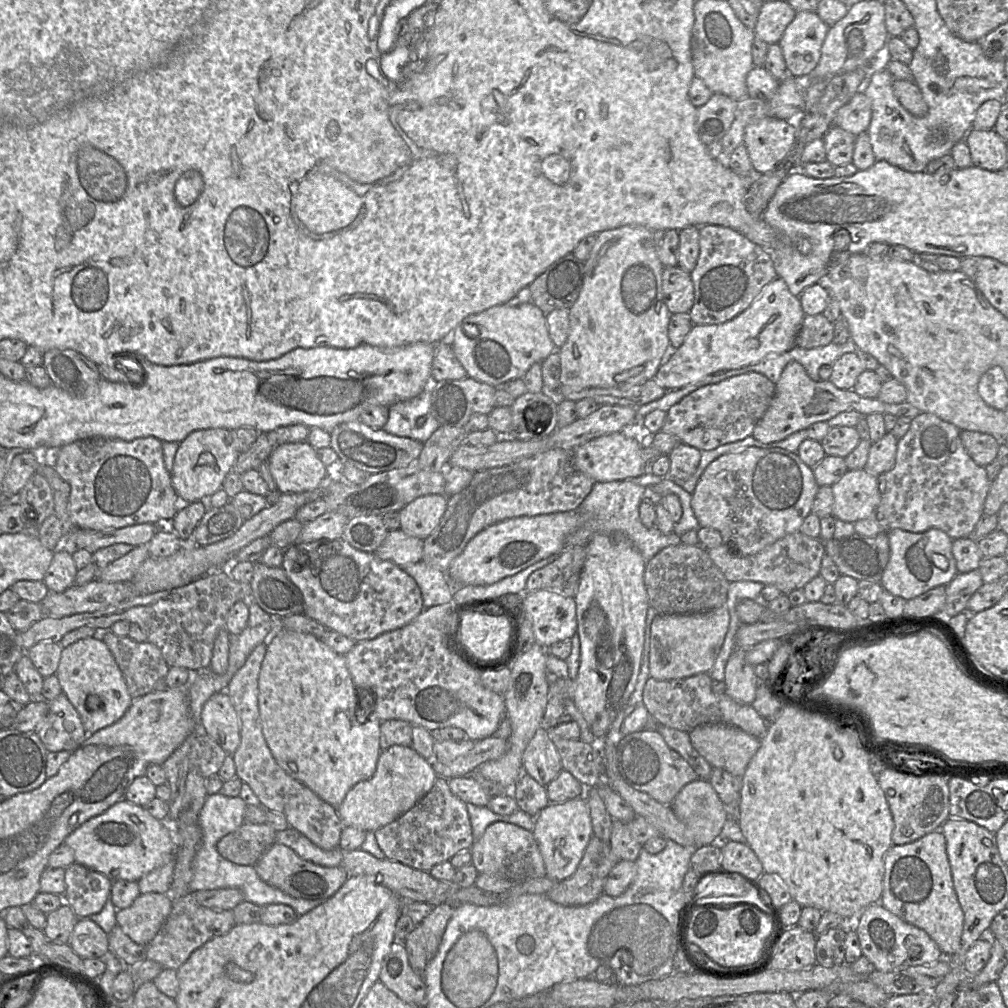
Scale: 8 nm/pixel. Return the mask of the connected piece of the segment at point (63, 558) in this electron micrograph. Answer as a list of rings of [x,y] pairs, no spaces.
[[[60,547],[54,551],[42,582],[49,592],[62,592],[74,584],[77,570],[69,550]]]

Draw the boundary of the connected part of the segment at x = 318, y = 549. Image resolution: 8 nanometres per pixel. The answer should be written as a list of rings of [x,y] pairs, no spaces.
[[[343,538],[292,544],[283,551],[281,568],[302,593],[304,615],[356,642],[402,628],[423,610],[420,588],[411,576],[391,561],[381,560],[372,552],[352,547]]]

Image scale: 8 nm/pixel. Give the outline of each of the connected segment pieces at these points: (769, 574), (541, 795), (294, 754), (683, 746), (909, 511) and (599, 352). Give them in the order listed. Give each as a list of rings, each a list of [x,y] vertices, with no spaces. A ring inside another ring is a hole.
[[[799,531],[787,534],[753,555],[735,555],[725,545],[706,550],[728,582],[760,582],[777,587],[782,594],[802,589],[810,580],[819,575],[821,561],[825,555],[824,542],[821,539],[808,537]]]
[[[522,774],[510,794],[515,799],[518,809],[534,818],[550,803],[546,787],[527,774]]]
[[[282,628],[268,640],[266,653],[261,663],[258,676],[258,709],[262,726],[262,734],[276,763],[285,771],[286,774],[304,784],[318,797],[335,809],[341,805],[346,794],[355,784],[368,780],[374,775],[377,761],[382,751],[380,748],[380,724],[382,721],[377,719],[374,713],[367,715],[367,717],[365,716],[368,704],[366,707],[361,705],[358,708],[358,694],[356,698],[356,688],[347,669],[345,655],[336,653],[316,636]]]
[[[657,724],[656,731],[671,749],[679,753],[691,765],[698,779],[709,781],[712,766],[693,748],[688,732],[662,724]]]
[[[920,412],[911,419],[909,430],[898,440],[893,468],[878,476],[880,503],[875,518],[882,531],[899,528],[918,533],[938,528],[953,540],[972,536],[983,514],[991,481],[987,477],[986,468],[977,465],[966,452],[960,438],[961,431],[954,424],[927,412]]]
[[[627,225],[619,228],[605,230],[597,234],[595,244],[584,262],[584,278],[579,296],[573,306],[569,309],[569,334],[566,342],[558,349],[560,356],[560,383],[563,386],[573,389],[583,388],[619,388],[627,389],[634,385],[652,380],[659,367],[664,363],[671,352],[670,340],[668,337],[668,325],[671,317],[662,291],[662,274],[664,266],[661,263],[654,242],[654,231],[640,225]]]

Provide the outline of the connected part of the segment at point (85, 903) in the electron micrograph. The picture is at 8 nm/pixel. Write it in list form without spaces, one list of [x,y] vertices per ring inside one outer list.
[[[73,863],[65,869],[63,900],[78,918],[99,913],[110,897],[112,880],[91,868]]]

